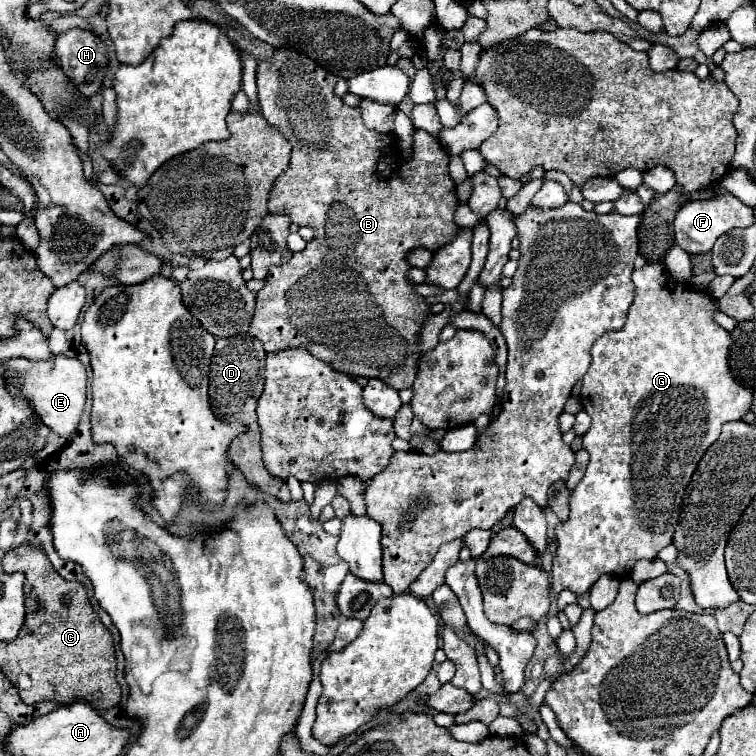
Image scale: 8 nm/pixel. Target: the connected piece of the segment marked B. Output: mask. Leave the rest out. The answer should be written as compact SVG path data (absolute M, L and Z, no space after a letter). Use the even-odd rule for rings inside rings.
M277 50L273 60L269 60L267 64L259 64L257 66L257 90L259 90L259 104L261 104L261 112L267 120L267 124L271 124L275 130L279 130L281 136L285 136L291 144L291 162L287 166L287 170L283 172L283 176L279 176L275 180L275 188L271 190L269 194L269 212L279 212L279 214L285 214L291 218L293 224L297 226L309 226L315 230L315 238L307 244L305 250L301 252L295 252L293 258L287 262L287 264L281 264L281 266L271 266L269 268L269 274L267 274L267 284L263 290L257 292L257 306L255 306L255 314L253 314L253 320L251 320L251 328L249 332L253 332L255 338L259 338L263 342L263 348L267 354L277 354L281 350L287 350L287 348L307 348L315 358L331 364L335 370L339 372L345 372L345 374L351 374L351 376L365 376L365 378L381 378L387 386L395 388L395 390L401 390L401 388L411 388L415 376L417 376L417 360L419 360L419 334L421 334L421 328L423 324L433 316L431 314L431 304L425 302L423 296L419 296L415 292L415 284L411 280L407 280L407 272L411 270L411 264L407 262L407 254L415 248L425 248L425 250L431 250L435 252L437 248L445 246L447 242L451 242L457 234L457 226L453 222L453 214L455 214L455 208L459 206L459 200L457 200L457 194L455 194L455 182L451 180L449 176L449 154L443 150L443 146L439 144L437 138L433 138L431 134L427 134L425 130L415 130L413 132L413 152L411 156L401 156L399 152L399 144L397 144L397 136L387 132L387 134L381 134L381 132L375 132L375 130L369 130L361 118L361 110L359 108L353 108L353 106L347 106L337 94L335 94L335 82L337 82L337 76L323 70L321 66L317 66L315 62L311 62L307 56L299 56L291 50ZM387 154L393 154L393 160L395 160L395 170L385 176L385 178L379 178L379 172L377 172L377 166L379 162L387 156ZM369 348L373 350L391 350L389 354L377 358L377 362L369 362Z

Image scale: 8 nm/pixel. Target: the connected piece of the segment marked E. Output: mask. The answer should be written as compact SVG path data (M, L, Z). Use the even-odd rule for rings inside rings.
M55 356L49 362L31 362L31 360L15 358L15 360L7 360L1 372L11 382L9 390L13 394L21 392L23 396L27 396L33 408L37 410L37 414L41 416L41 420L55 434L71 436L77 430L87 398L87 372L79 360L67 356Z

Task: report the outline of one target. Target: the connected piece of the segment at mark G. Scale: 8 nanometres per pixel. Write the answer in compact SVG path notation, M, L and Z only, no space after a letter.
M647 264L641 270L635 270L633 272L633 284L635 284L637 292L635 292L635 300L633 300L633 304L629 308L625 326L621 330L617 330L617 332L603 334L593 344L593 348L591 348L591 366L589 366L587 374L583 376L581 404L583 404L583 410L593 420L589 432L583 436L583 448L589 452L591 458L589 458L589 464L587 464L583 480L573 490L573 496L571 496L571 502L569 502L569 508L571 508L569 520L555 528L555 534L557 534L557 558L553 560L553 572L551 572L551 590L553 592L561 592L563 588L569 588L575 594L583 594L595 584L595 580L601 574L623 574L623 572L629 572L633 568L635 560L639 560L639 558L647 558L647 560L657 558L659 550L671 544L675 526L677 526L677 518L679 518L683 492L685 492L685 486L691 480L691 474L697 468L699 458L719 438L721 426L725 422L731 422L731 420L741 420L741 416L751 406L751 390L741 386L735 380L735 376L731 374L729 364L727 364L727 350L731 346L731 336L715 320L711 320L711 312L717 310L717 300L709 298L709 296L703 296L703 294L687 296L687 288L683 288L681 282L671 280L671 276L665 274L661 264Z

